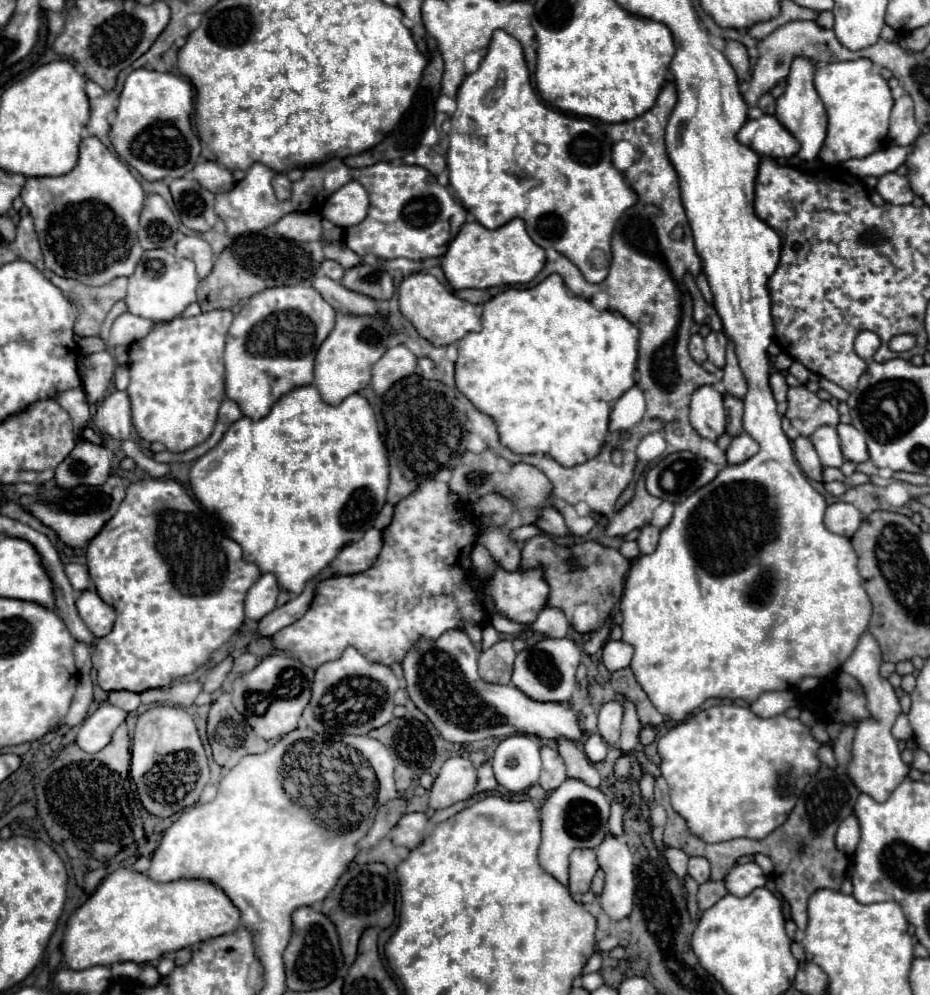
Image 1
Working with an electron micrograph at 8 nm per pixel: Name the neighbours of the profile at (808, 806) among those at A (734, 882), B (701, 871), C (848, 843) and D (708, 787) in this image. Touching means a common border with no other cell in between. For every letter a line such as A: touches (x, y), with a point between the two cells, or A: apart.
A: touches (729, 870)
B: touches (707, 861)
C: touches (834, 839)
D: touches (736, 837)

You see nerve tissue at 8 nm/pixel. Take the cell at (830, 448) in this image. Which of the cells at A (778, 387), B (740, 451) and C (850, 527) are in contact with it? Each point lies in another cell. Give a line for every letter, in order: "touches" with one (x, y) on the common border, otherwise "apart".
A: apart
B: apart
C: apart

